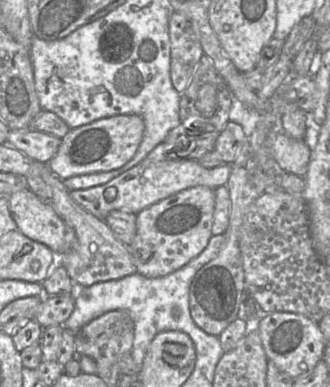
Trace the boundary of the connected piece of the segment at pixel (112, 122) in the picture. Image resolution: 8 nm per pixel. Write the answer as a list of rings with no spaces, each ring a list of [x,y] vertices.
[[[136,114],[106,117],[70,129],[61,139],[59,149],[48,162],[48,167],[62,180],[78,175],[118,169],[133,158],[143,139],[144,130],[144,120]]]

